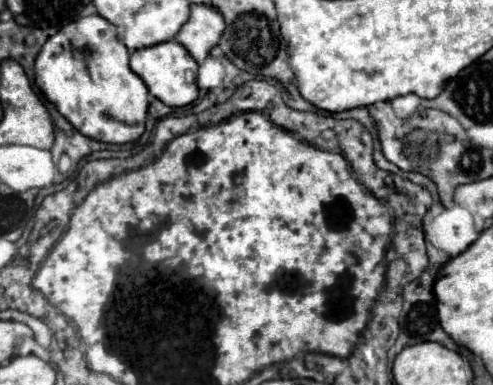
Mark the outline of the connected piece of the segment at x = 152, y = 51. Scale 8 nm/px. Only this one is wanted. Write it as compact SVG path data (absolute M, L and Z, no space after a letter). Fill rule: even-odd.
M164 41L130 55L130 69L146 83L150 93L170 107L184 107L198 97L196 83L186 83L186 71L198 71L198 63L178 41Z

